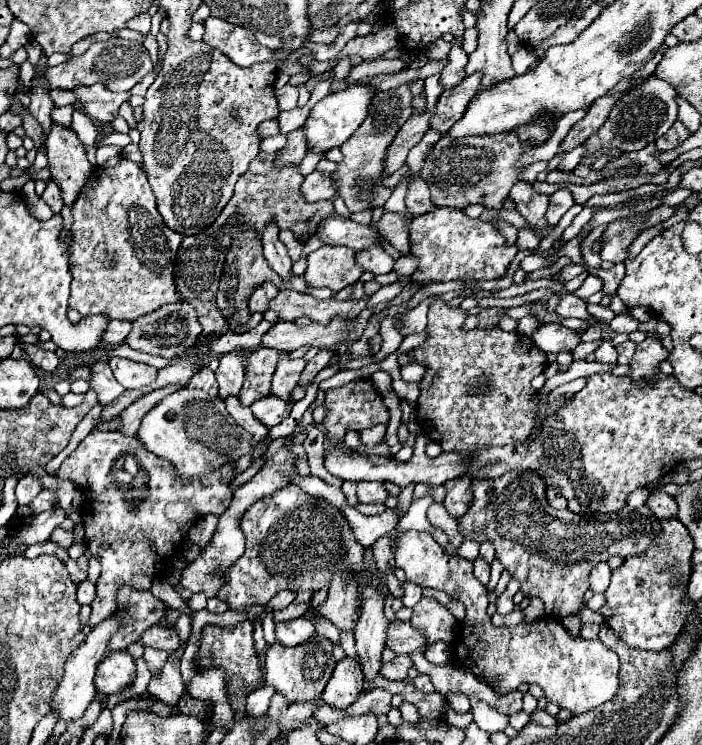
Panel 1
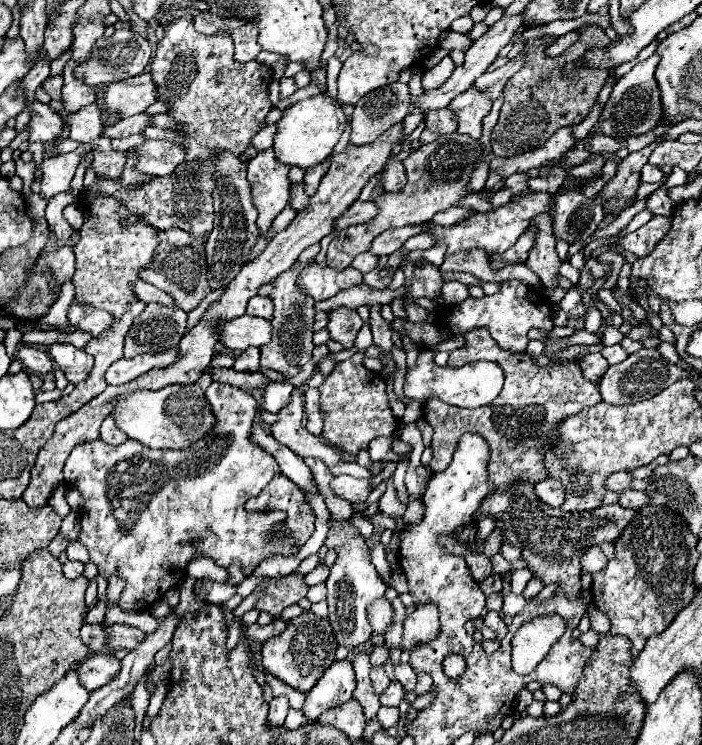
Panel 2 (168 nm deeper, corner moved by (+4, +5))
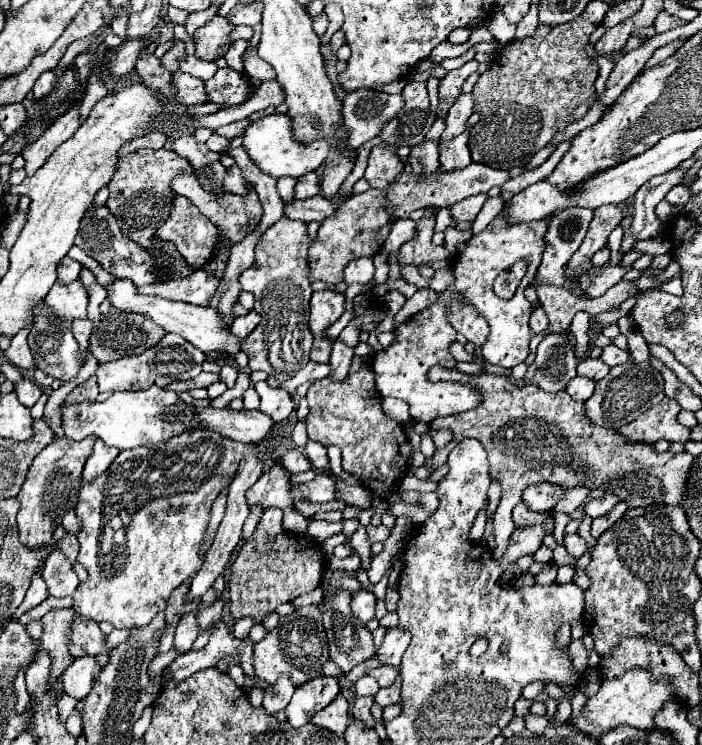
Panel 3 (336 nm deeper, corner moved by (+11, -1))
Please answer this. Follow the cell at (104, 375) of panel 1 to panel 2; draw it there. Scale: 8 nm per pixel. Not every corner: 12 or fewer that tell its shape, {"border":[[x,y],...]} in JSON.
{"border":[[53,343],[47,353],[69,383],[85,381],[93,357],[71,343]]}

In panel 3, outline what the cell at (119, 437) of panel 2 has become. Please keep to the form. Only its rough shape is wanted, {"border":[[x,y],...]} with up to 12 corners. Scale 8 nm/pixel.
{"border":[[96,439],[92,455],[84,467],[90,481],[110,467],[120,449]]}

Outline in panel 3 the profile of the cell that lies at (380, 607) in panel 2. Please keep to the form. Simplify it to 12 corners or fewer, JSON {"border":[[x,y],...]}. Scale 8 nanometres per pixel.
{"border":[[370,591],[352,597],[352,613],[366,625],[374,619],[376,597]]}

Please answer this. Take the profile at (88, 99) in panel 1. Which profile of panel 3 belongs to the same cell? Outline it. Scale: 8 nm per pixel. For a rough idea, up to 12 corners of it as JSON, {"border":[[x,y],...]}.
{"border":[[188,73],[172,79],[174,97],[182,105],[204,103],[204,81]]}

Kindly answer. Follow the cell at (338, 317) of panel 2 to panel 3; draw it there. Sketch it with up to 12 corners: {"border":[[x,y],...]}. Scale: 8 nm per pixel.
{"border":[[340,339],[332,343],[330,377],[336,381],[348,375],[354,347]]}

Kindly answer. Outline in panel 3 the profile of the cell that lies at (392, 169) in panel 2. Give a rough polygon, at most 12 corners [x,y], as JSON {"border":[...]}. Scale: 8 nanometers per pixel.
{"border":[[386,145],[372,147],[364,177],[384,189],[404,165]]}

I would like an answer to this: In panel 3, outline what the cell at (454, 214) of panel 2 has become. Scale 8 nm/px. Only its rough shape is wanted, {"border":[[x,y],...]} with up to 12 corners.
{"border":[[398,219],[382,249],[396,253],[402,243],[412,239],[416,223]]}

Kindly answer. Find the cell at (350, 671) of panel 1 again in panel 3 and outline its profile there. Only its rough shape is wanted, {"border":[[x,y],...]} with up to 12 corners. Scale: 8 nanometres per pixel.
{"border":[[336,677],[296,687],[286,707],[292,727],[306,725],[340,693]]}

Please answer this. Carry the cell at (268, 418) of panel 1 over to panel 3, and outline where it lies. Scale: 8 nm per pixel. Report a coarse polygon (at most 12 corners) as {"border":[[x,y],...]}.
{"border":[[266,381],[254,385],[260,411],[286,421],[294,409],[290,393]]}

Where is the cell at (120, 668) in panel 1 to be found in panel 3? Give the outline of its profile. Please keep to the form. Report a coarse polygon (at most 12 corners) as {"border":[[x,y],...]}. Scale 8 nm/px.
{"border":[[84,655],[60,677],[64,693],[86,697],[102,667]]}

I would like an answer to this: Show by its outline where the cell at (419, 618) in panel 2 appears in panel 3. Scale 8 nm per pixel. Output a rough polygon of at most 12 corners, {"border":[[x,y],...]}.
{"border":[[388,629],[378,659],[384,665],[400,665],[410,645],[408,631]]}

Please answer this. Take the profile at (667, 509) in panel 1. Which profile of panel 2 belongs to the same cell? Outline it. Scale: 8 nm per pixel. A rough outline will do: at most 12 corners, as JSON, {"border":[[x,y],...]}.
{"border":[[633,489],[619,491],[619,505],[639,509],[647,495]]}

